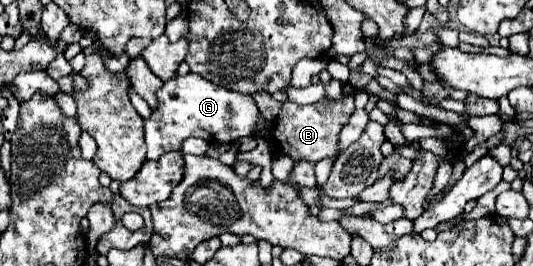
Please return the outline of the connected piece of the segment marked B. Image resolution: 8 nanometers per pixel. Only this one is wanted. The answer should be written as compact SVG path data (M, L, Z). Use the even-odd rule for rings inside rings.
M327 95L313 105L297 105L283 103L279 115L271 123L271 145L275 151L289 155L293 161L311 161L317 163L327 157L335 157L339 149L339 133L341 127L353 115L355 105L351 95L343 95L341 99L329 99Z

